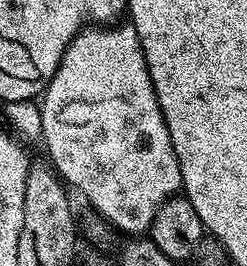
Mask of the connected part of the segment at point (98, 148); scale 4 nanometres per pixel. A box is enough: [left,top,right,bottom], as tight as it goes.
[39,23,182,235]

